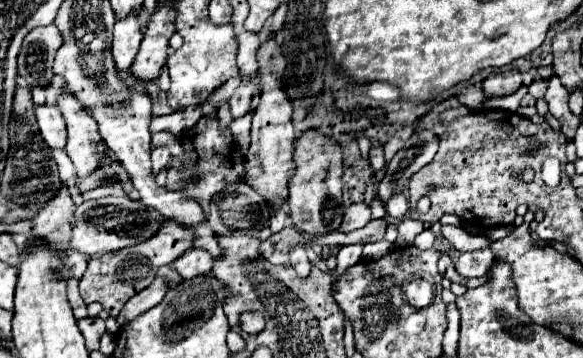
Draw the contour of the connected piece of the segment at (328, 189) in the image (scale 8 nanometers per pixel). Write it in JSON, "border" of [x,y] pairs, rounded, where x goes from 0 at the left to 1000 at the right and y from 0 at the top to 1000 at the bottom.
{"border":[[[527,366],[506,394],[509,483],[503,506],[496,506],[496,561],[489,561],[489,578],[496,584],[506,640],[533,651],[533,656],[557,656],[581,640],[588,617],[585,433],[588,433],[585,411],[564,383],[547,377],[544,366]]]}

